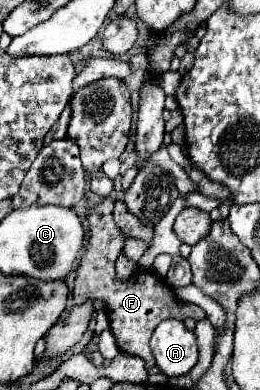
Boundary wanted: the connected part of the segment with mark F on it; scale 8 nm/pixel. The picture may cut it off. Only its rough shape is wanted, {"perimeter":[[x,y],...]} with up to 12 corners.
{"perimeter":[[105,197],[87,211],[75,305],[101,299],[119,351],[151,371],[149,339],[165,319],[203,319],[165,277],[119,279],[127,235]]}

